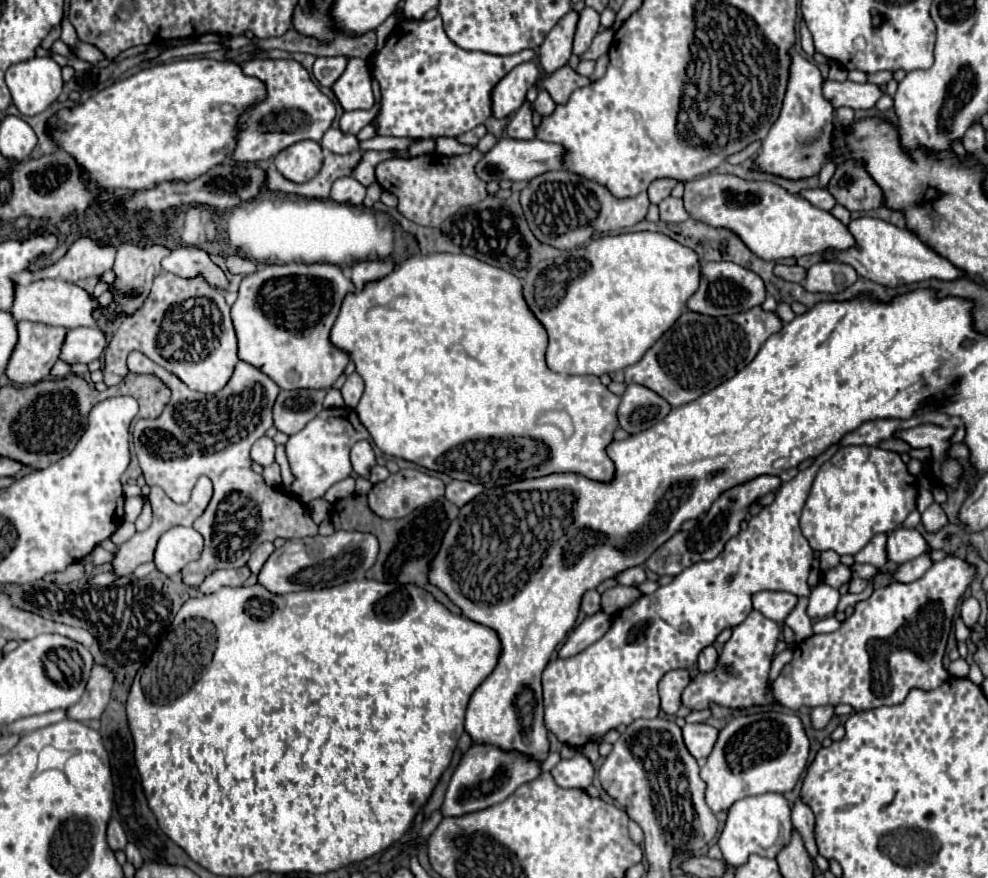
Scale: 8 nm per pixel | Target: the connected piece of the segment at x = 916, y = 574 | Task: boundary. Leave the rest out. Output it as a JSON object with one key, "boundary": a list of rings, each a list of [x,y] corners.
{"boundary":[[[922,554],[918,556],[916,560],[910,560],[910,562],[904,562],[892,576],[894,582],[902,582],[902,584],[908,584],[908,582],[914,582],[918,580],[920,576],[924,576],[924,572],[932,566],[932,558],[930,554]]]}

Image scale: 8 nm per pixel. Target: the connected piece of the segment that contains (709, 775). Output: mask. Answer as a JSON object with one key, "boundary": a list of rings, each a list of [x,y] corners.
{"boundary":[[[758,712],[750,716],[738,716],[726,724],[724,730],[720,730],[718,742],[708,756],[708,762],[702,766],[700,776],[706,780],[706,800],[712,812],[722,812],[728,810],[736,800],[746,798],[746,796],[756,796],[764,792],[790,792],[796,782],[800,780],[800,774],[806,768],[808,760],[808,750],[810,742],[804,732],[804,726],[798,716],[794,714],[782,714],[782,712]]]}

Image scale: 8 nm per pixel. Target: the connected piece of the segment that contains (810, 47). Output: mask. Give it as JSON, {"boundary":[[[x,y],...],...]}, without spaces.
{"boundary":[[[800,20],[800,44],[802,44],[802,50],[812,56],[814,54],[814,42],[812,42],[812,36],[810,36],[810,30],[806,28],[804,20]]]}

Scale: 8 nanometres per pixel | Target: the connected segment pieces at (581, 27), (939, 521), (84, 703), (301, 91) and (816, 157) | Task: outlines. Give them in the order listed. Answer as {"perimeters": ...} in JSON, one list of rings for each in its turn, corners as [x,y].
{"perimeters":[[[[584,8],[580,12],[580,20],[578,20],[578,28],[576,28],[576,36],[574,36],[574,54],[580,56],[582,52],[586,52],[592,44],[592,38],[598,34],[600,30],[600,14],[594,12],[592,8]]],[[[936,502],[930,504],[930,506],[922,512],[922,524],[926,526],[928,532],[936,532],[938,528],[946,526],[946,524],[948,524],[948,518],[946,518],[942,506],[936,504]]],[[[94,664],[82,700],[66,710],[66,718],[78,722],[100,718],[110,700],[112,684],[114,684],[114,676],[110,676],[110,670],[98,668],[98,664]]],[[[248,60],[242,64],[244,74],[256,76],[268,88],[268,98],[256,104],[250,112],[240,116],[240,136],[234,160],[240,162],[258,162],[270,156],[276,156],[280,150],[300,142],[314,140],[320,142],[324,132],[332,126],[336,118],[336,108],[328,96],[324,96],[318,86],[312,82],[310,74],[294,60]]],[[[790,50],[788,54],[790,54],[790,68],[788,68],[788,86],[786,86],[782,110],[762,142],[756,168],[770,174],[798,180],[806,176],[818,176],[830,152],[830,142],[834,132],[834,108],[822,96],[824,78],[820,70],[812,62],[802,58],[796,50]]]]}

